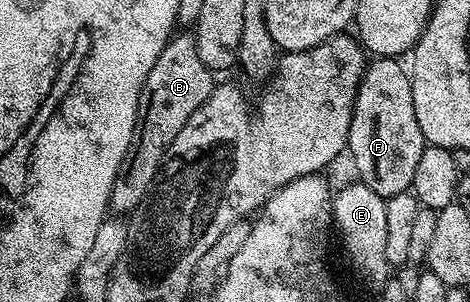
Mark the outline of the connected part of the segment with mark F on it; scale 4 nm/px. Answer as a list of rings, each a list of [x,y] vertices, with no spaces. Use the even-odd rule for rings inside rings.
[[[379,57],[371,62],[366,64],[355,98],[347,151],[361,182],[382,199],[389,200],[397,193],[411,191],[413,173],[417,173],[425,140],[413,109],[413,85],[408,68],[404,64],[402,67],[399,64],[402,62],[395,57]]]

